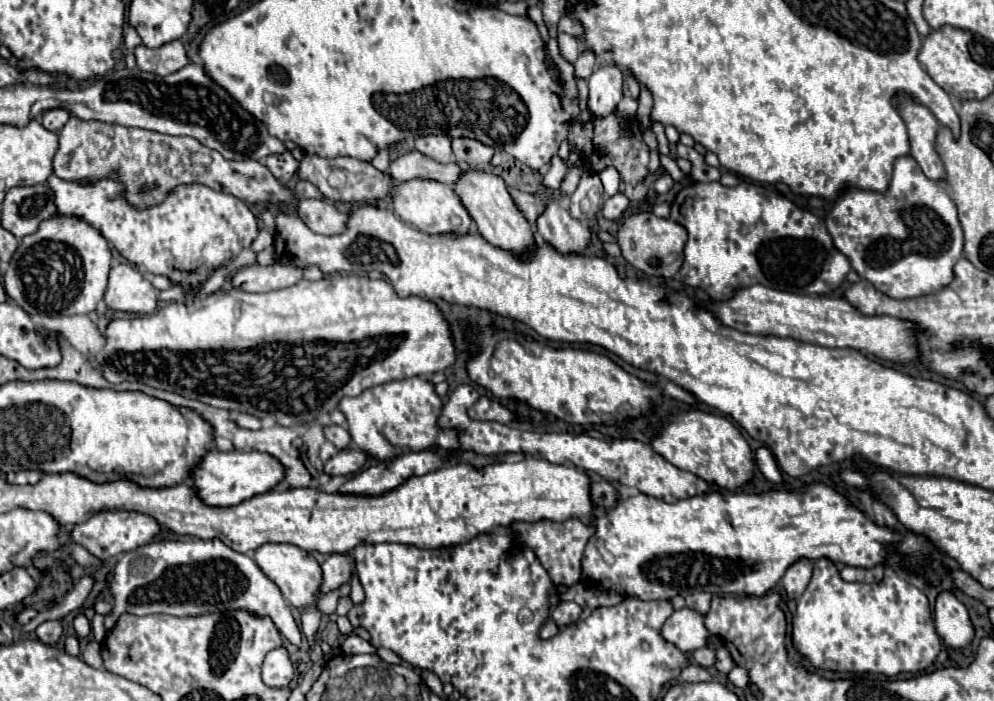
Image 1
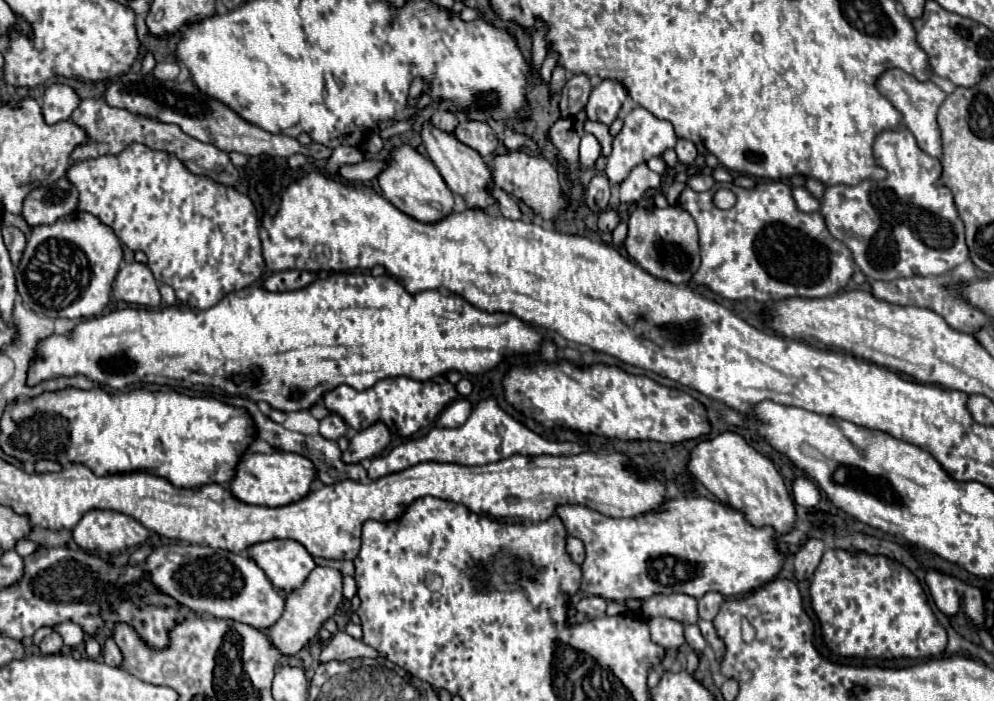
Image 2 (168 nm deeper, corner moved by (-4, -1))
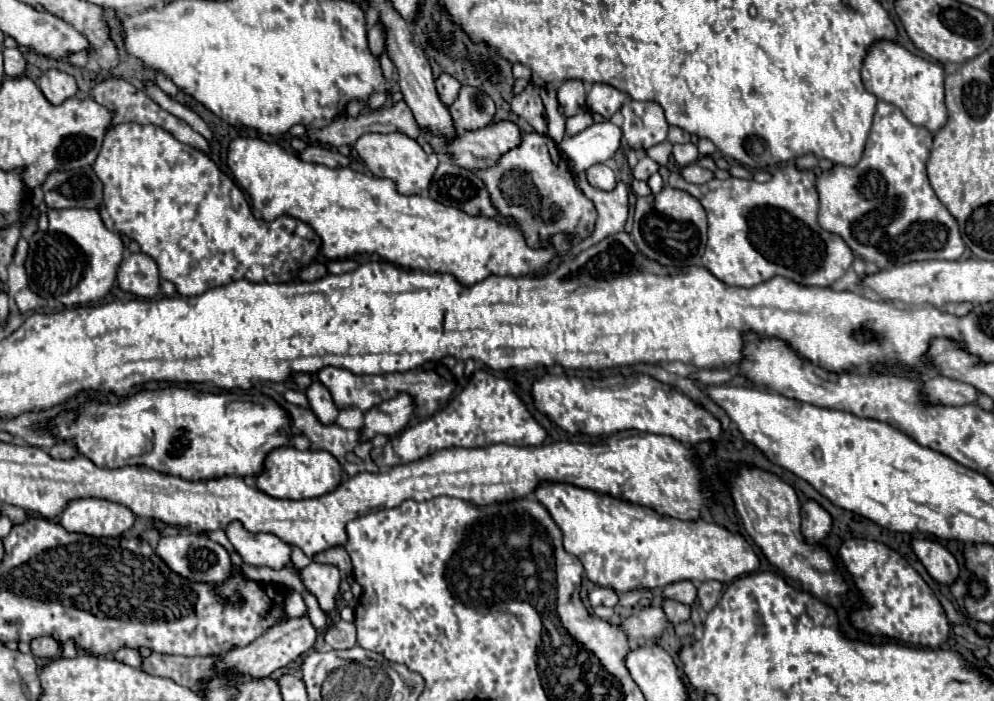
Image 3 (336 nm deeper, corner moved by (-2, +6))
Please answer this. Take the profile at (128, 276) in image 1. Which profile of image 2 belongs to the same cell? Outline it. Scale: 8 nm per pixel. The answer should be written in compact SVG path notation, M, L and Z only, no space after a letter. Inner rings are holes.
M127 263L119 269L113 285L113 297L143 307L159 307L161 295L151 269L145 263Z

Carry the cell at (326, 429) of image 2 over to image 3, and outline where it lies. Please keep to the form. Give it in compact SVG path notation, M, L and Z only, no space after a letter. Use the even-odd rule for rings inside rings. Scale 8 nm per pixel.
M313 382L307 392L305 392L307 400L309 400L309 408L313 410L313 414L321 420L321 424L333 424L337 420L337 406L333 404L333 398L329 394L329 390L321 384L321 382Z

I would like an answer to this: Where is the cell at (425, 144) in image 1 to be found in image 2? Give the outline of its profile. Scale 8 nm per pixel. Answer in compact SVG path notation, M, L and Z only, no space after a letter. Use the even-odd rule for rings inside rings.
M439 109L439 111L431 117L431 121L433 121L439 129L443 129L443 131L447 131L447 133L453 133L453 129L457 127L455 115L451 115L451 111L443 111L443 109Z

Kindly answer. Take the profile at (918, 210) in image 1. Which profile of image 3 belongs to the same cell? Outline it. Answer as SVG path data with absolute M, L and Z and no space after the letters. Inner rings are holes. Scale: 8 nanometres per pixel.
M879 102L861 162L855 168L833 166L817 178L821 228L841 236L857 256L875 264L879 270L891 268L893 264L909 264L917 260L959 260L965 250L959 234L959 224L939 202L927 178L925 164L929 160L931 148L933 134L929 130L911 124L897 106Z

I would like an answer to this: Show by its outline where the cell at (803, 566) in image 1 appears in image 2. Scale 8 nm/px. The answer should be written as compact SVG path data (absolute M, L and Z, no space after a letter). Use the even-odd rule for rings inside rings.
M809 537L805 539L799 549L793 553L793 565L795 565L795 577L797 579L809 579L823 557L823 541Z

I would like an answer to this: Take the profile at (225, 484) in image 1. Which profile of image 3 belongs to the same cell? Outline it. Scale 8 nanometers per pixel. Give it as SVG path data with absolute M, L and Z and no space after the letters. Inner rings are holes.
M281 446L267 454L263 470L253 480L261 492L273 498L301 500L301 498L315 498L331 492L339 484L339 478L341 478L341 466L329 452L297 450L293 446Z

